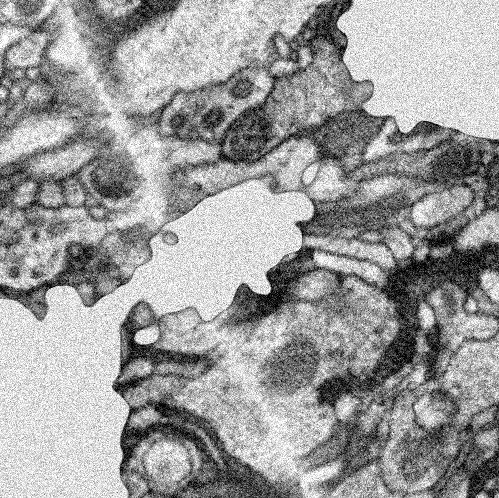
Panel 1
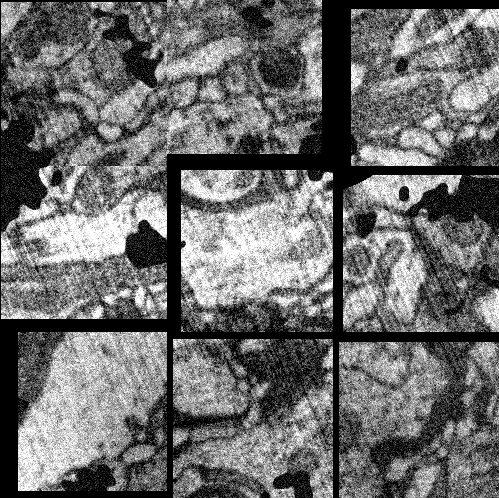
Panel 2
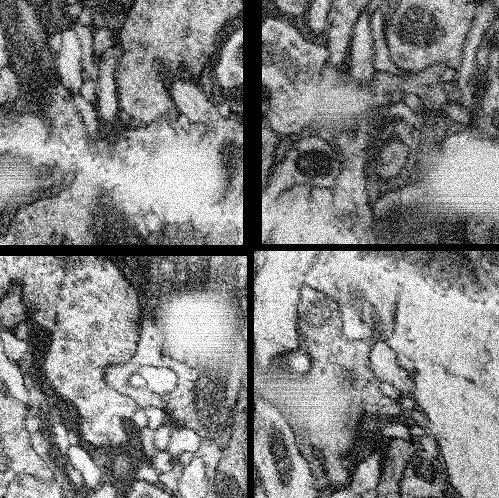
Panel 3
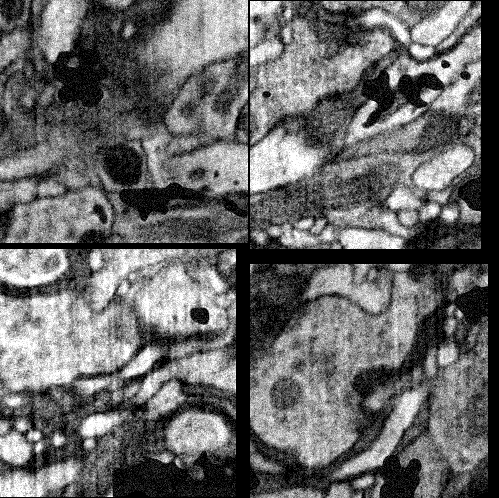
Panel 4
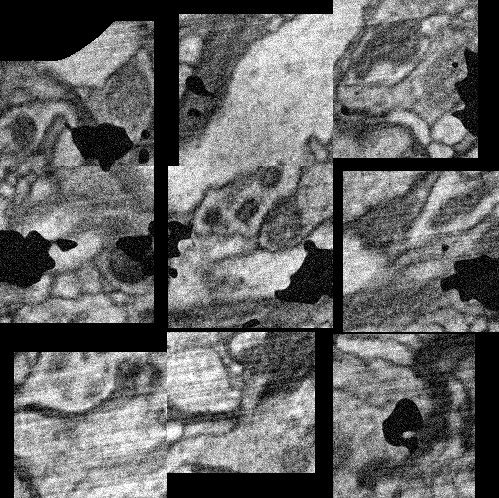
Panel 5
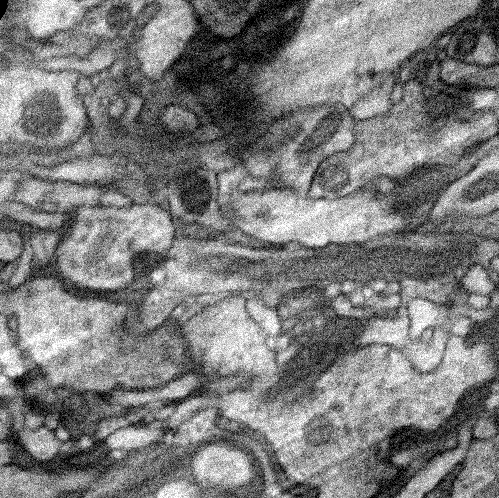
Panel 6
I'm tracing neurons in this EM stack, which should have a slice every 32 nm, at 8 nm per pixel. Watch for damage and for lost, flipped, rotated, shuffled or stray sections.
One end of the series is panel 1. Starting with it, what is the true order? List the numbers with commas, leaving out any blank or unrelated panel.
1, 5, 2, 4, 6, 3

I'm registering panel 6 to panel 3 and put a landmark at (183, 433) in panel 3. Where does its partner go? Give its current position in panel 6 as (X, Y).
(469, 282)

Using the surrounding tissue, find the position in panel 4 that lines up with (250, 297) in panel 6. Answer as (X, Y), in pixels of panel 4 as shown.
(188, 260)

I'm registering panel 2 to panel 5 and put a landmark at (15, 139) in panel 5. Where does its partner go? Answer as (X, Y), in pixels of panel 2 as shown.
(350, 266)

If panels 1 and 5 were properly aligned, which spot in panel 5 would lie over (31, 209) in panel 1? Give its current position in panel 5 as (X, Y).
(50, 302)

